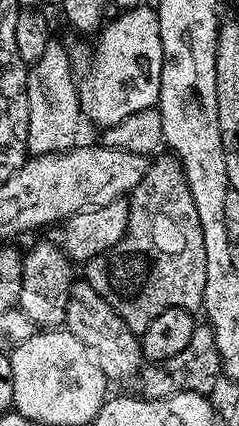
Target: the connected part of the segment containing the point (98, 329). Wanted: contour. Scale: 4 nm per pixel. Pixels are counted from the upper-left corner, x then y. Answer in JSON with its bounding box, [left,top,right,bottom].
[65,279,145,382]

